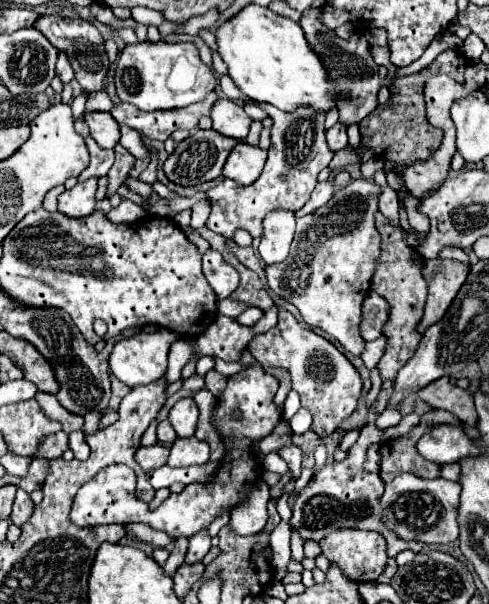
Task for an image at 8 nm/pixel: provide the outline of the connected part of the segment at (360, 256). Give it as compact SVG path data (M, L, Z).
M365 178L353 180L347 188L337 188L325 206L297 218L297 232L287 260L265 268L269 288L295 304L309 326L321 328L339 340L353 356L359 356L365 348L359 334L361 304L369 294L373 266L381 254L381 236L375 228L379 194L381 188Z

